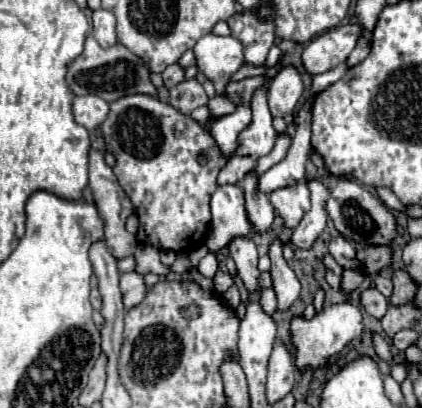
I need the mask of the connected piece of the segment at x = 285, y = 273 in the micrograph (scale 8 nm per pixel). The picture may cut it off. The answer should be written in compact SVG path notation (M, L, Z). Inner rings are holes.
M273 239L271 247L269 247L269 257L271 257L273 289L277 293L277 303L279 303L277 309L287 311L291 307L291 303L299 297L301 285L283 257L283 241L281 239Z

